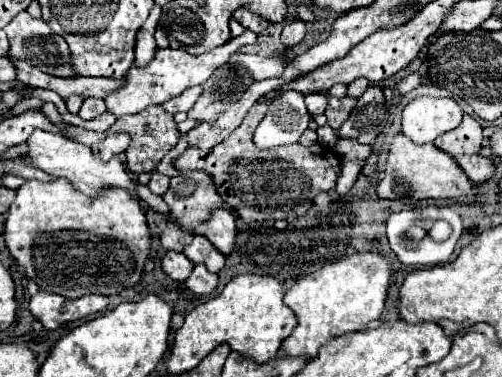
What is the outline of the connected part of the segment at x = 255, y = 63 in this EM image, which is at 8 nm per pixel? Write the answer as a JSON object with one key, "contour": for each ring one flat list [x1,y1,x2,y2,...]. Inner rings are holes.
{"contour":[[235,52,229,56,227,64,239,64,241,68,245,68,253,80,265,80,265,78,273,78,273,76,281,76,283,74,283,58,265,58,265,56,251,56,251,54,241,54]]}

